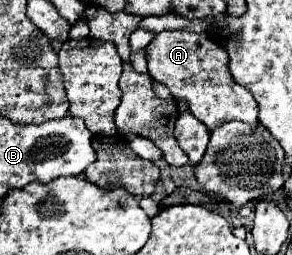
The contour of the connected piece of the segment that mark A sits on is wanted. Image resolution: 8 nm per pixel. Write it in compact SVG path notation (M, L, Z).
M163 31L147 45L147 63L151 77L169 87L175 99L187 101L189 111L201 123L205 123L207 129L213 131L233 119L243 123L257 123L257 103L253 95L233 81L227 69L225 51L213 43L209 33Z

